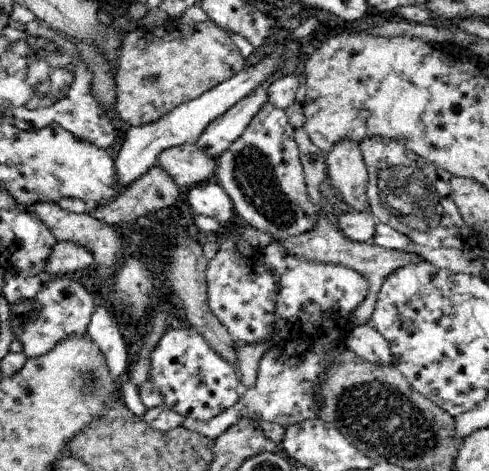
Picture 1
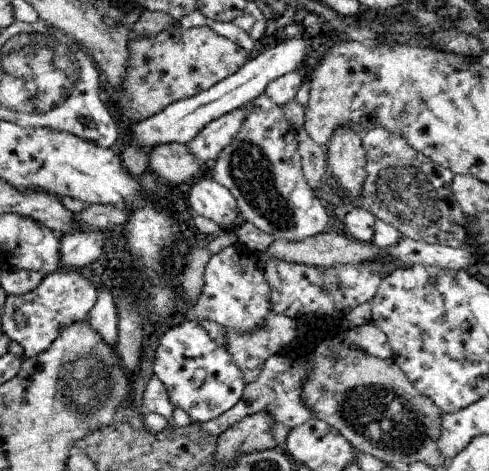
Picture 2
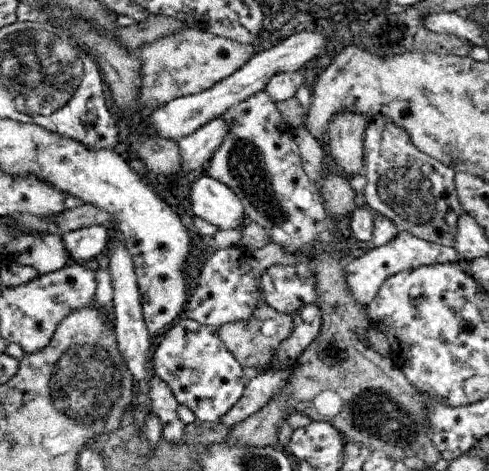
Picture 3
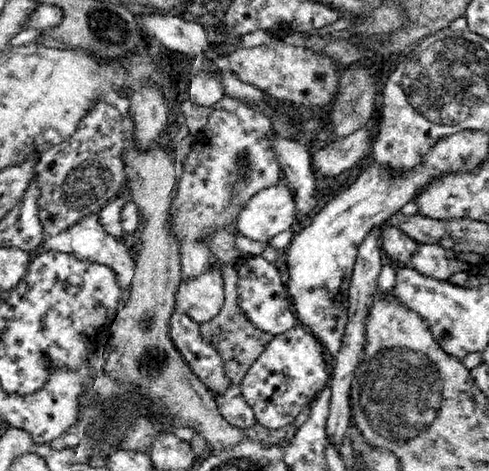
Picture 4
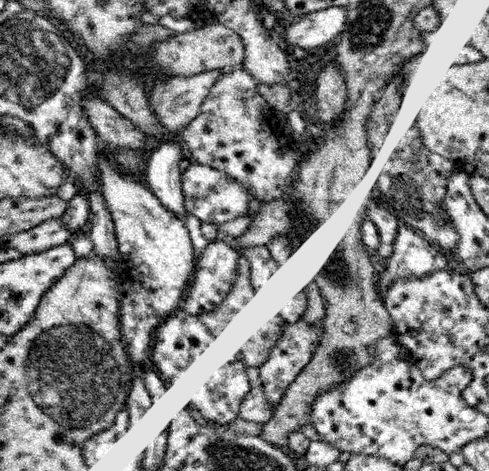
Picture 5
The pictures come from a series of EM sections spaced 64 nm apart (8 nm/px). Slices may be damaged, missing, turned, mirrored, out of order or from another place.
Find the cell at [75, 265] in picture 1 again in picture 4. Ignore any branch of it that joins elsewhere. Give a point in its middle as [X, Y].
[398, 247]

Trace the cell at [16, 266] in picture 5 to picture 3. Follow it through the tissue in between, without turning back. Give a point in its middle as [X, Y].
[29, 315]

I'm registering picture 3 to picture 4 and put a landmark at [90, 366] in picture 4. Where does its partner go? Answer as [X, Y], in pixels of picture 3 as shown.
[401, 376]

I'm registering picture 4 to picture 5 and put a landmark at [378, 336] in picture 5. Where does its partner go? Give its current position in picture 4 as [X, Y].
[121, 335]

